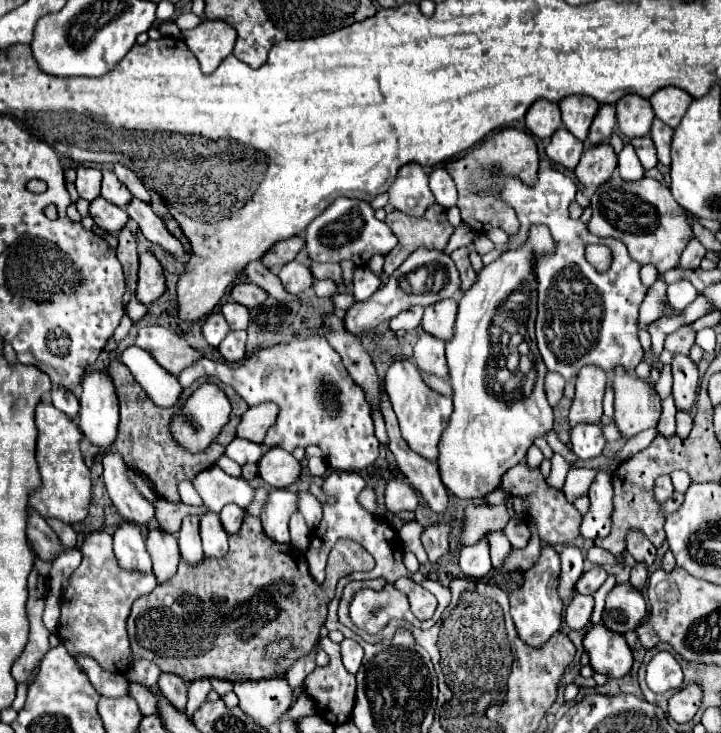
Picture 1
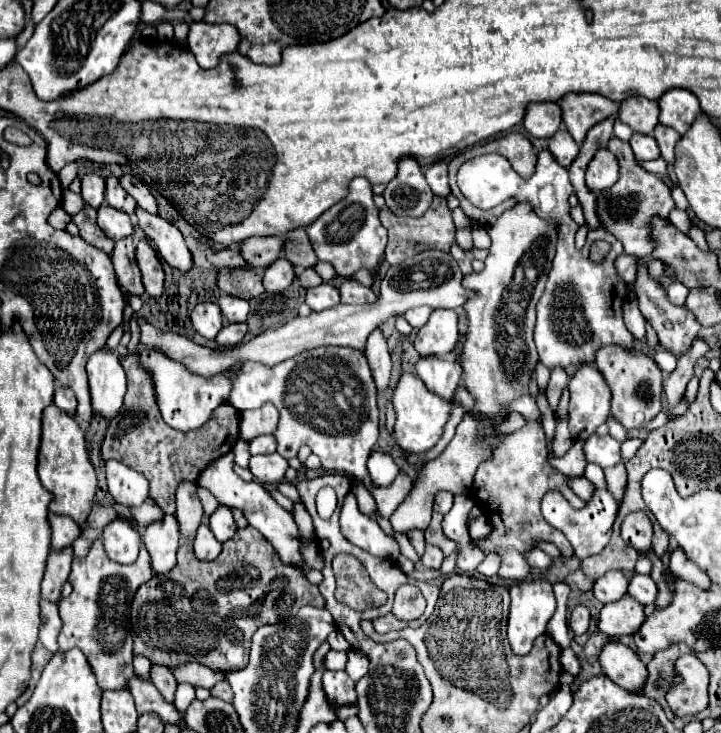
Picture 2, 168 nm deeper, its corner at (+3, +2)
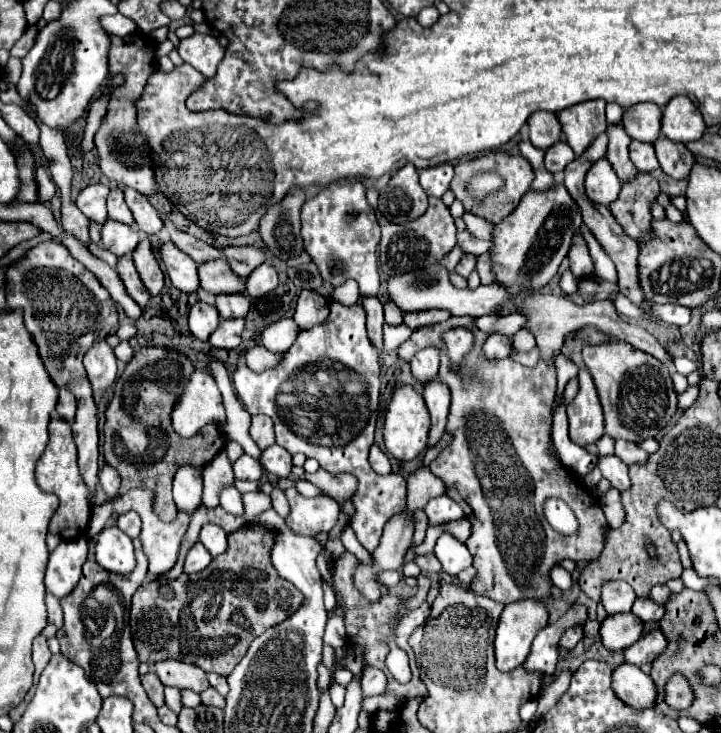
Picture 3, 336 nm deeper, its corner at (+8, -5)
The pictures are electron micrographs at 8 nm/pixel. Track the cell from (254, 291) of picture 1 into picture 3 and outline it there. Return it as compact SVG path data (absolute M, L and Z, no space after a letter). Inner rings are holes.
M224 259L200 263L198 275L200 275L200 287L214 295L244 291L244 279L236 277Z

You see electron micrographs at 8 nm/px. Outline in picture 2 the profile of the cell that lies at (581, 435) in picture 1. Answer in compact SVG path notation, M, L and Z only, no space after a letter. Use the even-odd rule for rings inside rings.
M589 436L583 444L583 454L587 458L587 462L593 462L601 468L607 468L607 466L615 466L617 462L621 462L621 456L619 456L619 442L613 440L611 436Z

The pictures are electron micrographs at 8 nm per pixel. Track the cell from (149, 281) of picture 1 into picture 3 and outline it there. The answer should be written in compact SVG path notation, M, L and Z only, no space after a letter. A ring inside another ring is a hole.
M148 239L140 241L136 251L132 253L132 257L134 257L134 265L136 265L144 285L148 287L150 295L158 295L164 287L164 273L156 261L156 255L154 255L150 241Z

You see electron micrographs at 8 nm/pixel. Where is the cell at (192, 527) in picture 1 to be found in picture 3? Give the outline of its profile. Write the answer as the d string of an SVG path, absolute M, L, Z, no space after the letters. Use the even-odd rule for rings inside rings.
M180 465L174 475L174 501L180 511L192 513L202 503L202 471L204 467Z

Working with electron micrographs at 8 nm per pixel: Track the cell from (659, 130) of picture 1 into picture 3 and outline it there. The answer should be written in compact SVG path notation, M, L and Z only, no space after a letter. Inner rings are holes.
M662 137L654 143L654 147L656 147L660 169L668 177L678 179L678 181L688 179L688 173L692 171L692 165L696 163L696 159L682 143L674 143L674 141Z

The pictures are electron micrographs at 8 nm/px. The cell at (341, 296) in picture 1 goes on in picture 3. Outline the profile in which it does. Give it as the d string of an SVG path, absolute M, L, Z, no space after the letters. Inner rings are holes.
M304 289L298 297L298 303L296 303L294 321L300 329L312 329L316 323L326 321L328 313L330 313L328 297L320 295L316 291Z

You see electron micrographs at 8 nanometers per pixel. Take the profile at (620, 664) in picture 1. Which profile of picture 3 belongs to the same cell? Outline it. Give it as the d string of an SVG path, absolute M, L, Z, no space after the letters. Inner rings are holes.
M624 663L614 669L612 679L612 689L616 691L616 695L632 709L646 709L656 705L658 689L652 677L646 675L640 667Z

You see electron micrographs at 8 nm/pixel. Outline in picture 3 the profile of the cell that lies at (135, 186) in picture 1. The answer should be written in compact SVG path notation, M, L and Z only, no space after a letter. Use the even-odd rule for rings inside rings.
M126 187L124 189L124 197L126 197L126 203L134 215L134 221L138 223L138 227L148 233L148 235L154 235L162 229L162 219L158 215L158 211L152 207L152 203L142 195L138 193L136 189L130 189Z

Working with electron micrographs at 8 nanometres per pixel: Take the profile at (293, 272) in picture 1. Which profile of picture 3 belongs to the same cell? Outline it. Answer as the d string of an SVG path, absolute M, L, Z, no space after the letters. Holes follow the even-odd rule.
M262 263L260 267L256 267L248 279L246 279L246 293L250 297L262 297L266 293L270 293L272 289L276 289L278 285L278 275L274 271L272 265Z

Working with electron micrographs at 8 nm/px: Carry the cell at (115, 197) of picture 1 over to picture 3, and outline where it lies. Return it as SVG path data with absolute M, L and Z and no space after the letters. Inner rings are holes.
M112 189L108 195L108 213L110 219L132 225L132 213L128 209L128 205L124 205L124 193L122 189Z

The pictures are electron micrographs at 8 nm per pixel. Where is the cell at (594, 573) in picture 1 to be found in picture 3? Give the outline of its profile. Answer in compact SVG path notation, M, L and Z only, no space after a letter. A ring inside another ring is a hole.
M610 581L602 589L602 605L610 615L630 613L634 601L636 601L636 593L624 581Z

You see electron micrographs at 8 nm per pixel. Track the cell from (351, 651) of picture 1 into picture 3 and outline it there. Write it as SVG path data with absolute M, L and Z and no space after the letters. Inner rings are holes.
M376 667L364 669L362 671L362 691L364 691L364 695L384 693L386 691L386 675Z

